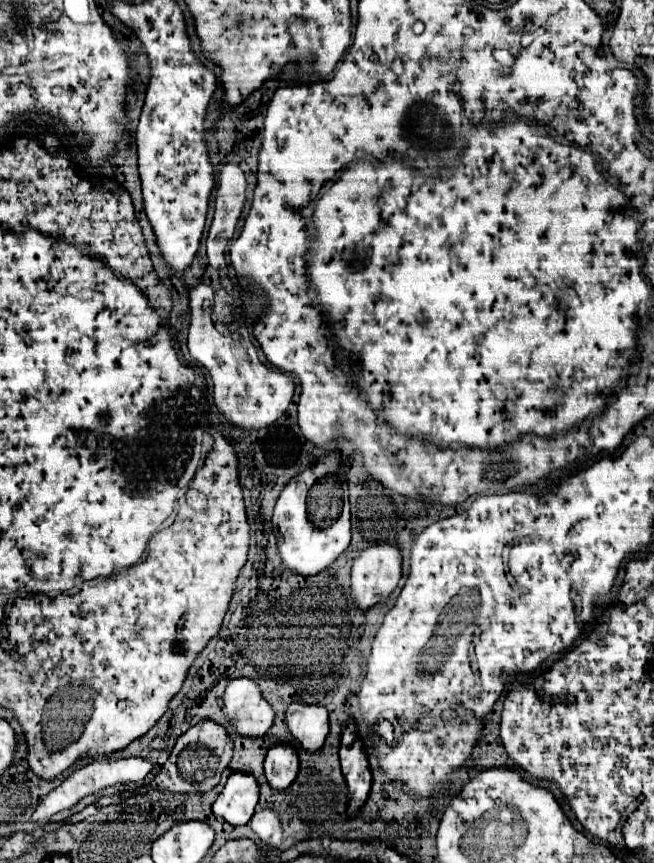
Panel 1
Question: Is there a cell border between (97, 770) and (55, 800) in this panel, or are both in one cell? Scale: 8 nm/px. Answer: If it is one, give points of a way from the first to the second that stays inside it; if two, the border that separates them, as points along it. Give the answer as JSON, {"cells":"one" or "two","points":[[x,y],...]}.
{"cells":"one","points":[[73,785],[63,798]]}

